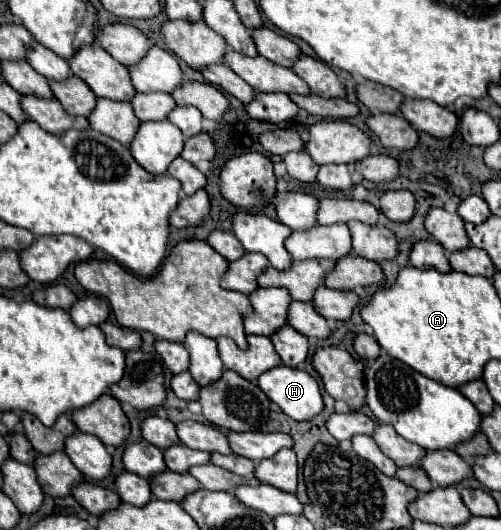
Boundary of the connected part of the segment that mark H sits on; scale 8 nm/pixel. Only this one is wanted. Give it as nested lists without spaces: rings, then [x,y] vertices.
[[[276,365],[258,377],[258,387],[294,421],[308,421],[324,407],[318,383],[302,369]]]

